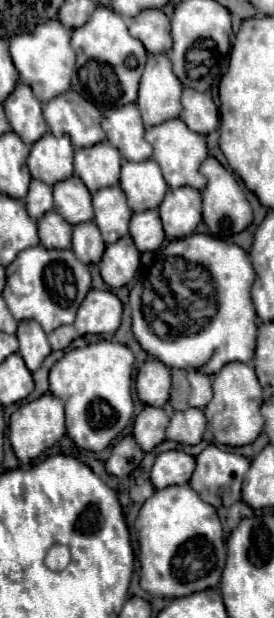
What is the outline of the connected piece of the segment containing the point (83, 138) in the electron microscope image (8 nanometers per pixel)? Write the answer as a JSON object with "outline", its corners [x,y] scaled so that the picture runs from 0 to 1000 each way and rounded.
{"outline":[[[266,146],[164,165],[157,181],[193,220],[252,220],[266,239],[325,239],[383,227],[361,178]]]}

